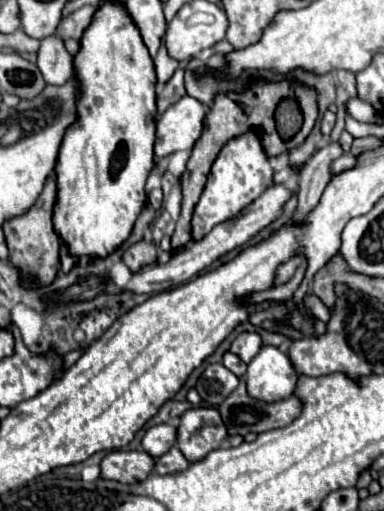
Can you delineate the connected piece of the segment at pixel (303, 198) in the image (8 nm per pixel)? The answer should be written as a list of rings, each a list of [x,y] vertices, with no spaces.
[[[326,144],[320,152],[316,152],[308,164],[300,172],[298,182],[298,210],[294,214],[294,220],[302,220],[318,202],[320,194],[324,192],[328,180],[330,180],[330,164],[342,156],[340,144]]]

